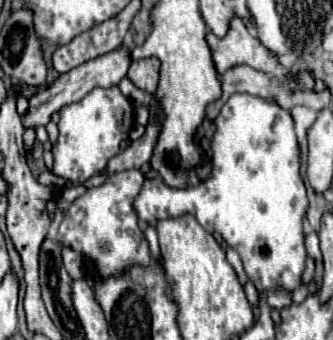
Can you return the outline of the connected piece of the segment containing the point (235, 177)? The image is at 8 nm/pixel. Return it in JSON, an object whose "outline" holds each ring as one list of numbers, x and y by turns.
{"outline":[[235,93,215,119,211,175,199,185,183,189,169,187,163,179,145,179,133,209,139,221,151,227,161,219,191,213,201,227,209,233,219,233,241,255,245,273,259,293,293,293,301,285,307,261,303,243,307,195,299,167,299,145,291,113,279,107,277,101]]}

